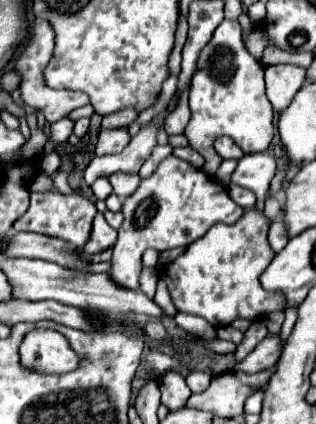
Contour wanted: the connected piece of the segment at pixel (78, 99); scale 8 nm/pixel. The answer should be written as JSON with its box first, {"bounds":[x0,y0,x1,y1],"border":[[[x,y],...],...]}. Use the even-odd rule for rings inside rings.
{"bounds":[16,19,86,123],"border":[[[36,19],[34,27],[32,27],[32,37],[30,37],[30,43],[28,47],[18,55],[16,59],[16,71],[22,75],[22,83],[20,83],[20,91],[22,91],[22,101],[28,105],[28,107],[34,107],[34,109],[40,109],[44,111],[46,120],[49,123],[58,121],[62,117],[66,117],[72,109],[76,107],[82,107],[86,105],[86,93],[82,91],[56,91],[52,87],[46,85],[44,77],[42,77],[42,71],[48,65],[50,61],[54,46],[55,46],[56,33],[52,31],[52,25],[46,21],[46,19]]]}

